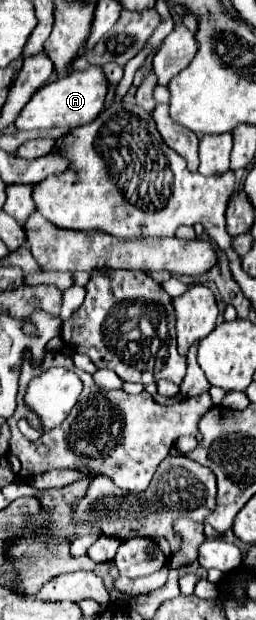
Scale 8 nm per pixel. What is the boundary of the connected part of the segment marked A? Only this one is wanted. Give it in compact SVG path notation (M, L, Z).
M94 65L84 71L72 71L44 87L40 87L32 99L22 109L20 117L16 119L16 129L30 131L30 129L52 129L52 127L80 127L92 123L100 111L104 111L104 99L108 93L108 79L102 67Z

